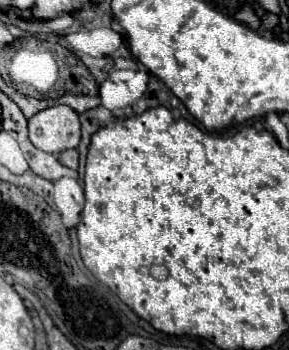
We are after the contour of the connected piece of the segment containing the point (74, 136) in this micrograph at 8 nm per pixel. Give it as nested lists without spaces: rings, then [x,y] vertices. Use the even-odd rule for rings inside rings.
[[[51,106],[29,118],[31,142],[51,154],[77,148],[81,142],[79,114],[69,106]]]

